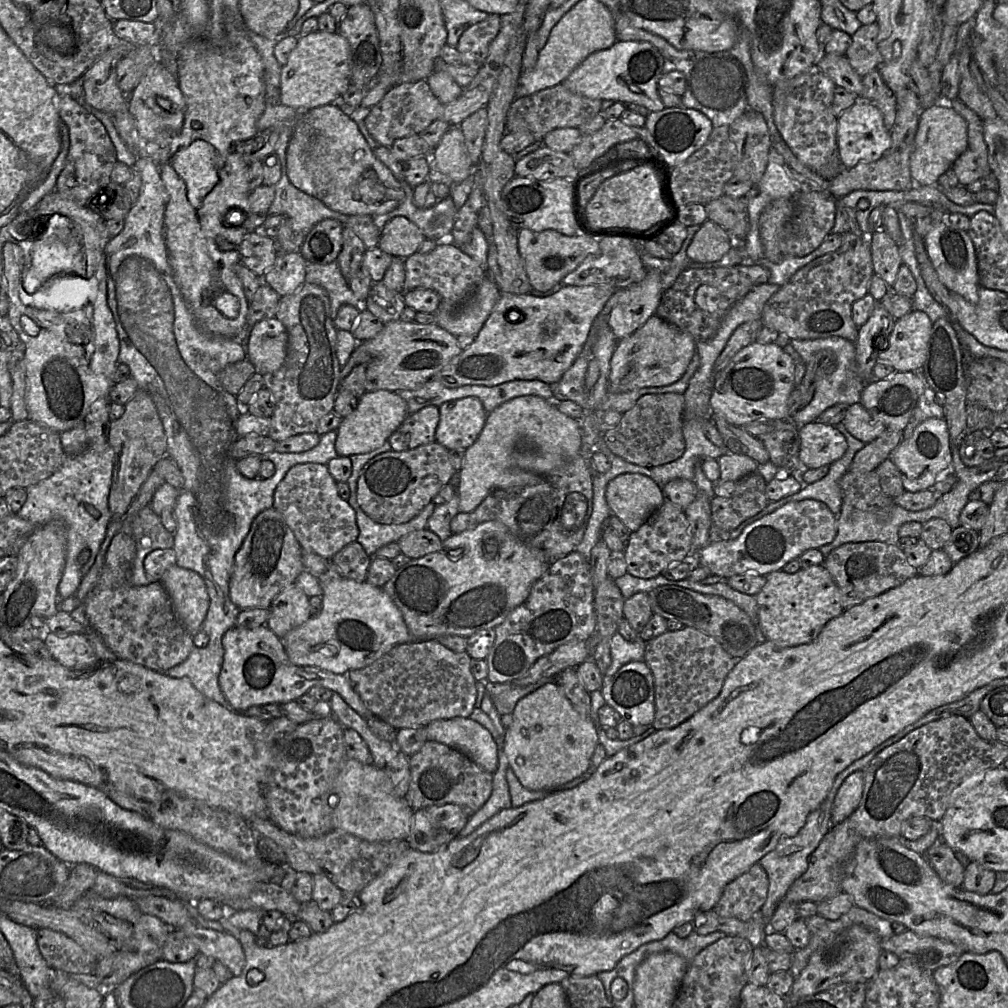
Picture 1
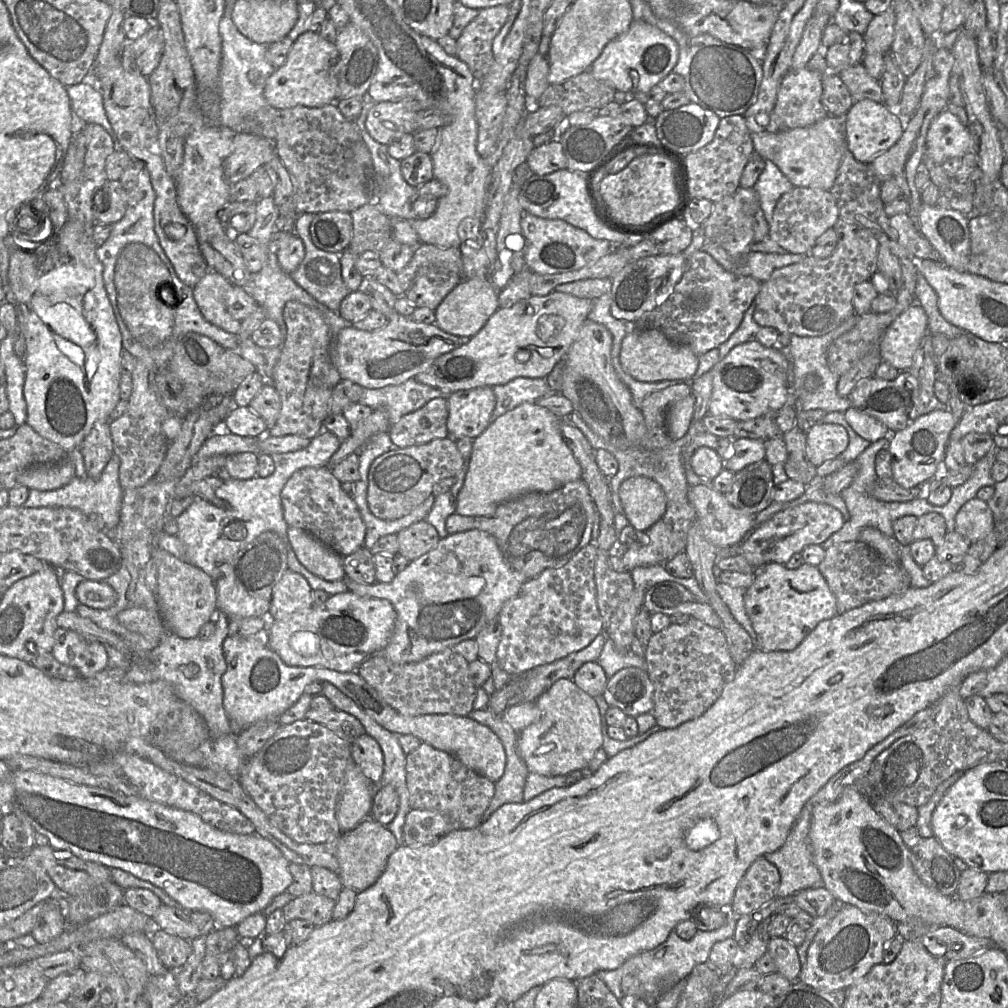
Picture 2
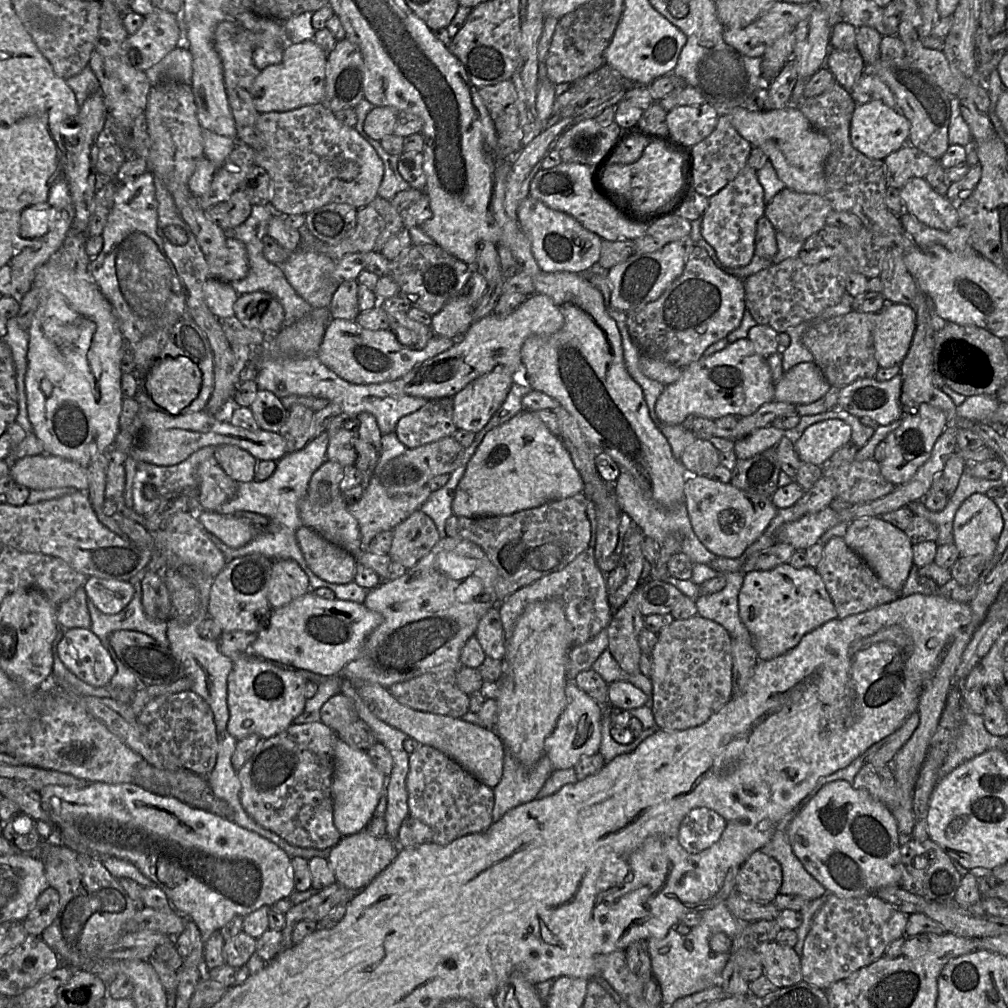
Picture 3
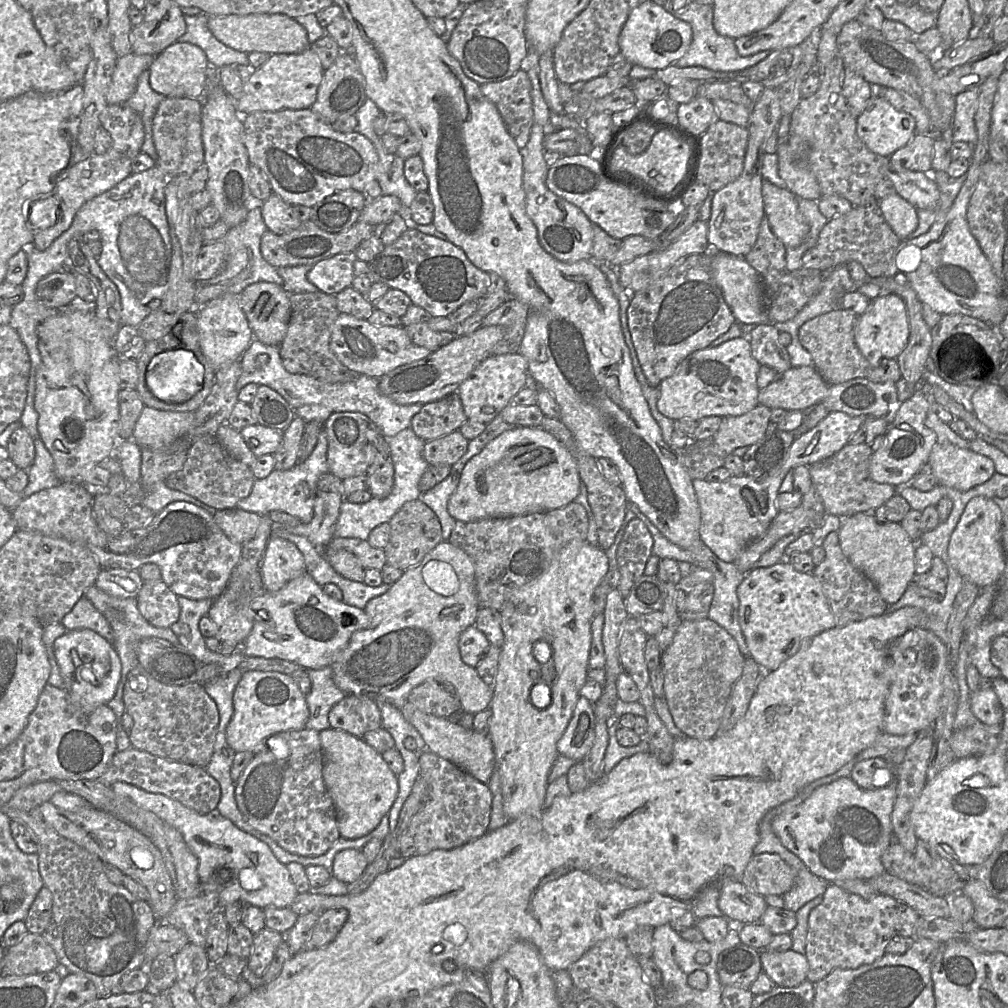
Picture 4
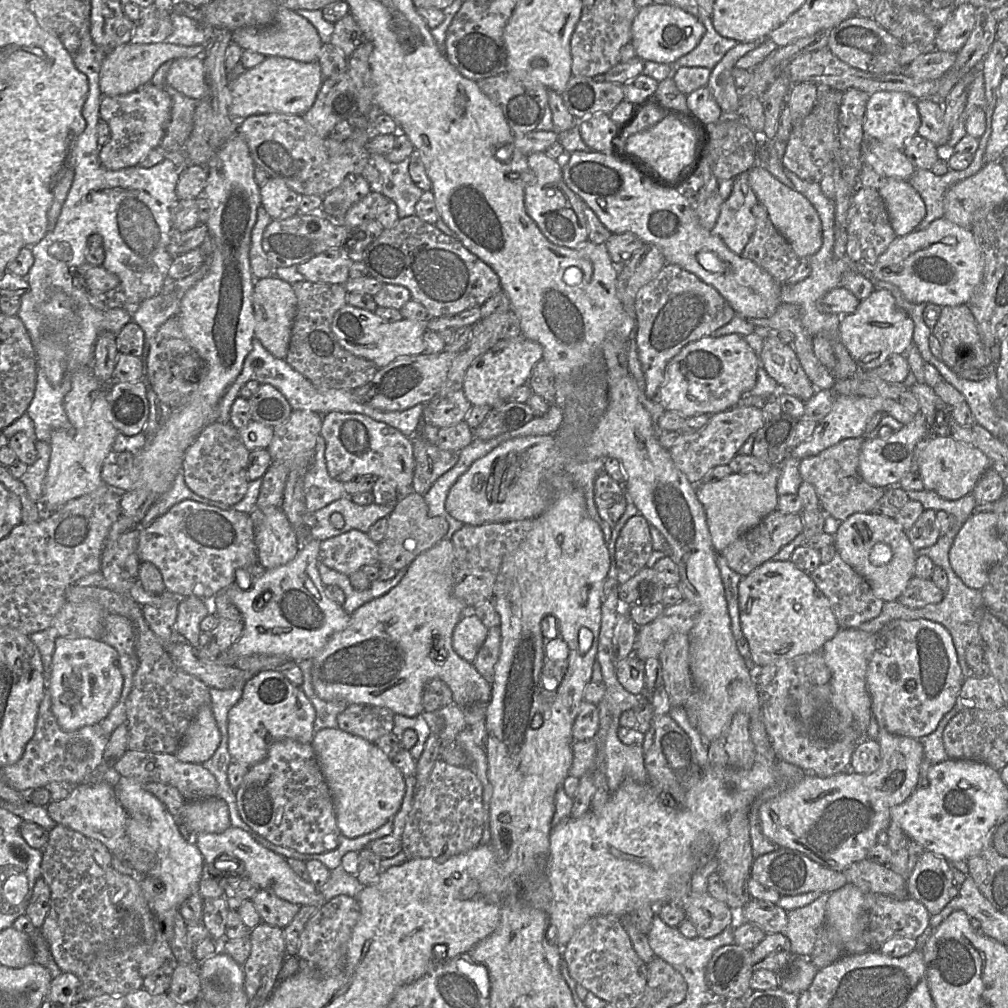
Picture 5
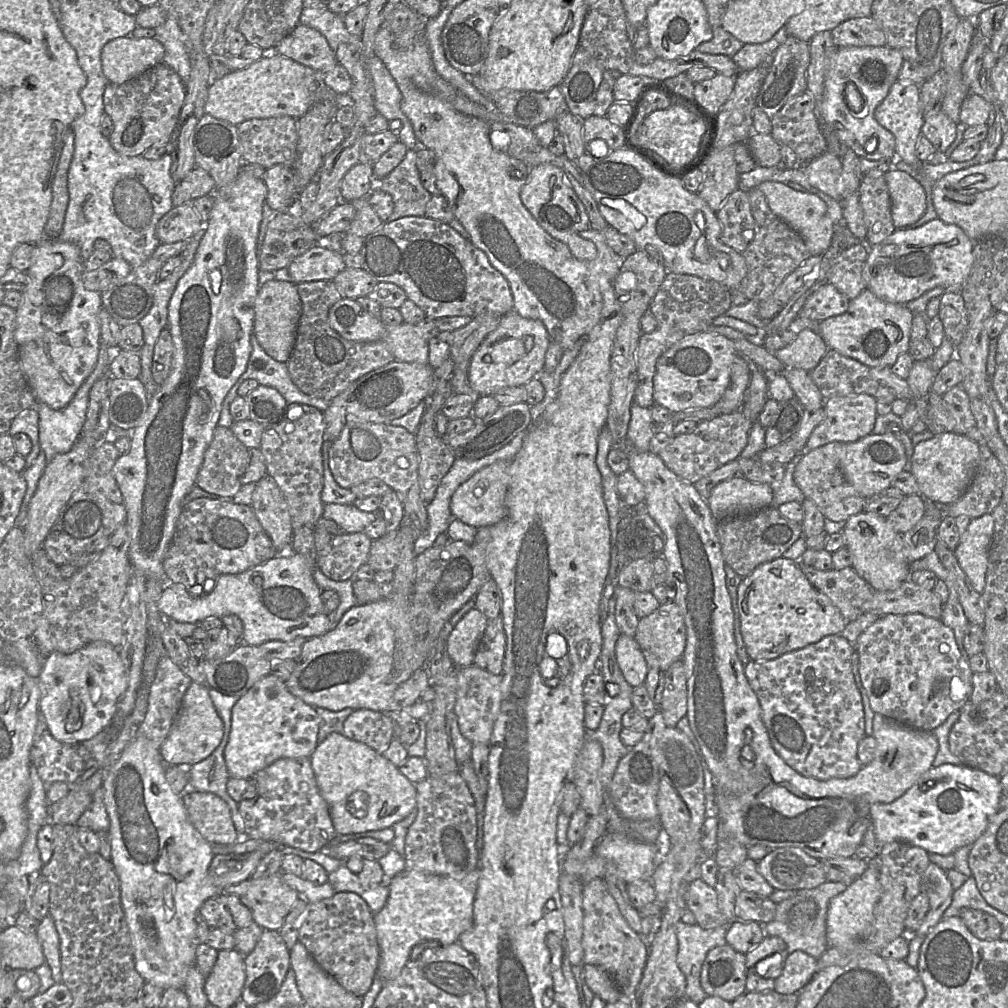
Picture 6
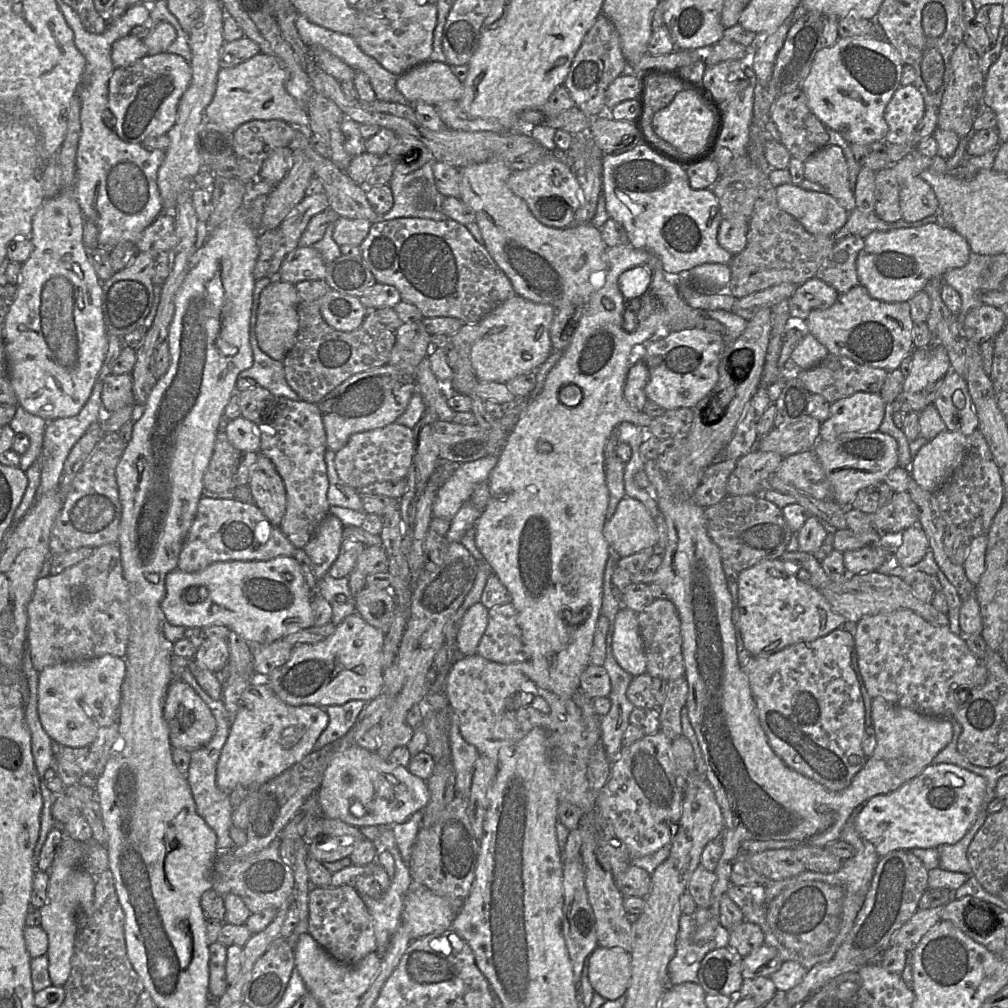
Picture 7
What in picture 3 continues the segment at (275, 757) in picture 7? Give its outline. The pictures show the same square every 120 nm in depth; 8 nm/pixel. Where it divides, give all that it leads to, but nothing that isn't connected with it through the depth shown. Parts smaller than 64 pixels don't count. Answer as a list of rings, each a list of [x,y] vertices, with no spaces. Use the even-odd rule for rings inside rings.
[[[220,644],[220,651],[229,657],[233,664],[227,679],[228,733],[237,741],[251,734],[258,735],[264,740],[293,724],[293,720],[303,712],[306,701],[304,696],[306,679],[294,670],[296,668],[280,666],[250,651],[229,650],[224,644]]]

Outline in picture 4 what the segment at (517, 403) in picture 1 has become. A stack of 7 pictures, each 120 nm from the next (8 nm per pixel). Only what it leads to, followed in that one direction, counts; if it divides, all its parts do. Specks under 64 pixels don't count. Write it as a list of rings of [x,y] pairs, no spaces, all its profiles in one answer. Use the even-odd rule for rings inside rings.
[[[519,426],[501,433],[466,463],[447,508],[452,518],[461,522],[522,516],[566,506],[578,496],[580,486],[577,462],[571,449],[540,427]]]

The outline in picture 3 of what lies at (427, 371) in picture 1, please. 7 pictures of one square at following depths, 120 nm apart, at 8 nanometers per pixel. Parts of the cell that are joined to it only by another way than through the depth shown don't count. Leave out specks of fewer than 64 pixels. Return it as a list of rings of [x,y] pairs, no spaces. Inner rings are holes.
[[[331,319],[325,329],[318,359],[342,379],[353,384],[373,384],[400,379],[415,365],[432,358],[455,344],[452,338],[434,334],[423,349],[402,345],[390,329],[369,330],[355,320]]]

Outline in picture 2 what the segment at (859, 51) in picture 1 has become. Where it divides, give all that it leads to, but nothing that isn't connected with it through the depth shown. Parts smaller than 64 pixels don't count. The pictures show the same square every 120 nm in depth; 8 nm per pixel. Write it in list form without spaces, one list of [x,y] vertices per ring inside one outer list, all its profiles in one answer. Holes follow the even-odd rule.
[[[890,8],[875,15],[863,35],[864,53],[886,54],[894,39],[895,15]]]

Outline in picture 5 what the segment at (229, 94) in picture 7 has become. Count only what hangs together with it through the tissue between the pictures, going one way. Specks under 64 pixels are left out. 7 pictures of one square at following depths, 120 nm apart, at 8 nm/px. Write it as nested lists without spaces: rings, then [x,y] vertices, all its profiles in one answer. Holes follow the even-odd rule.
[[[268,56],[259,65],[229,82],[230,116],[241,121],[265,114],[304,115],[314,104],[324,76],[318,61],[301,62],[280,56]]]

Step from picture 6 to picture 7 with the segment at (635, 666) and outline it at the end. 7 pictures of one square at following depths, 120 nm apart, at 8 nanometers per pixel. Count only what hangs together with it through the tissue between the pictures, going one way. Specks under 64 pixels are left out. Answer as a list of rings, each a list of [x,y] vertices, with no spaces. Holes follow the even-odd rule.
[[[621,606],[614,621],[612,653],[620,667],[633,677],[647,673],[637,613],[624,606]]]

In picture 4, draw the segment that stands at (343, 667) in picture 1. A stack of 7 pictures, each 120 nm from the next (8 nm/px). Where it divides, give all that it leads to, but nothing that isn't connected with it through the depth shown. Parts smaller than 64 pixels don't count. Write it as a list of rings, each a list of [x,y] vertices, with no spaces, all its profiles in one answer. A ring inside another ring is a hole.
[[[307,572],[289,581],[277,592],[265,592],[255,598],[250,603],[250,609],[254,612],[254,625],[240,650],[247,657],[279,658],[293,662],[303,669],[331,666],[352,634],[368,626],[364,610],[329,597]]]

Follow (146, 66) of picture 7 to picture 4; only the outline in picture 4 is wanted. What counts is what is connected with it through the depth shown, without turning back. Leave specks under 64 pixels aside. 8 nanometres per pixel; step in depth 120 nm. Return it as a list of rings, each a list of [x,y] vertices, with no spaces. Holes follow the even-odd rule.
[[[108,104],[100,114],[100,124],[111,137],[111,147],[102,155],[92,154],[74,164],[57,181],[52,193],[57,205],[55,224],[45,230],[33,230],[31,248],[38,251],[46,250],[56,238],[68,230],[75,214],[87,201],[110,190],[131,174],[132,162],[141,153],[144,142],[145,132],[141,117],[125,104]]]

